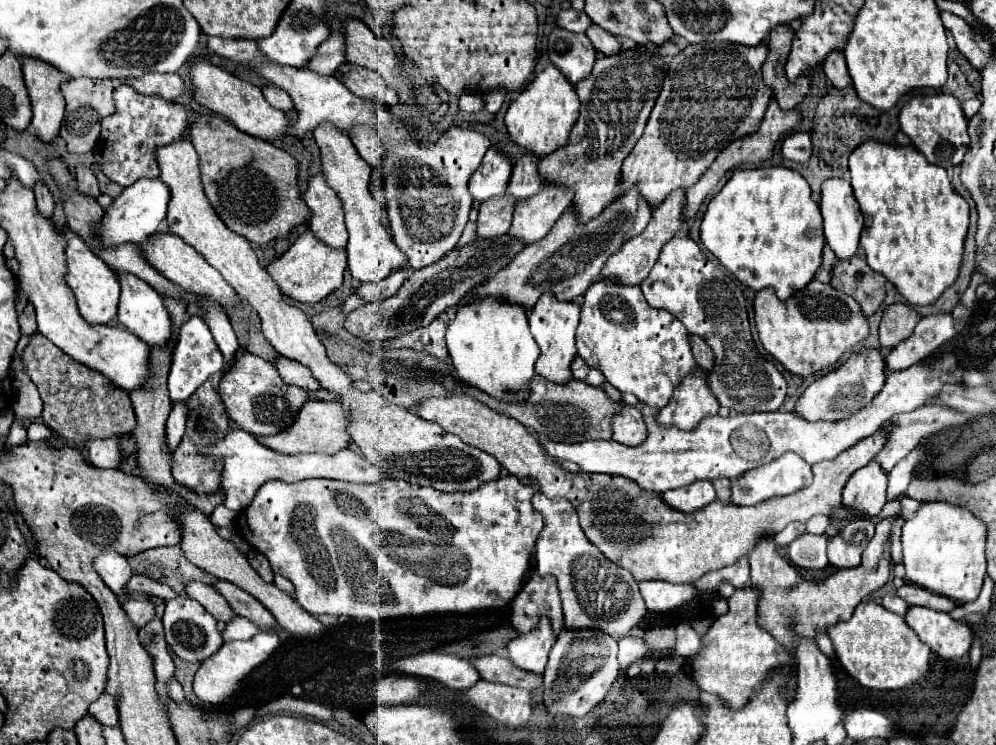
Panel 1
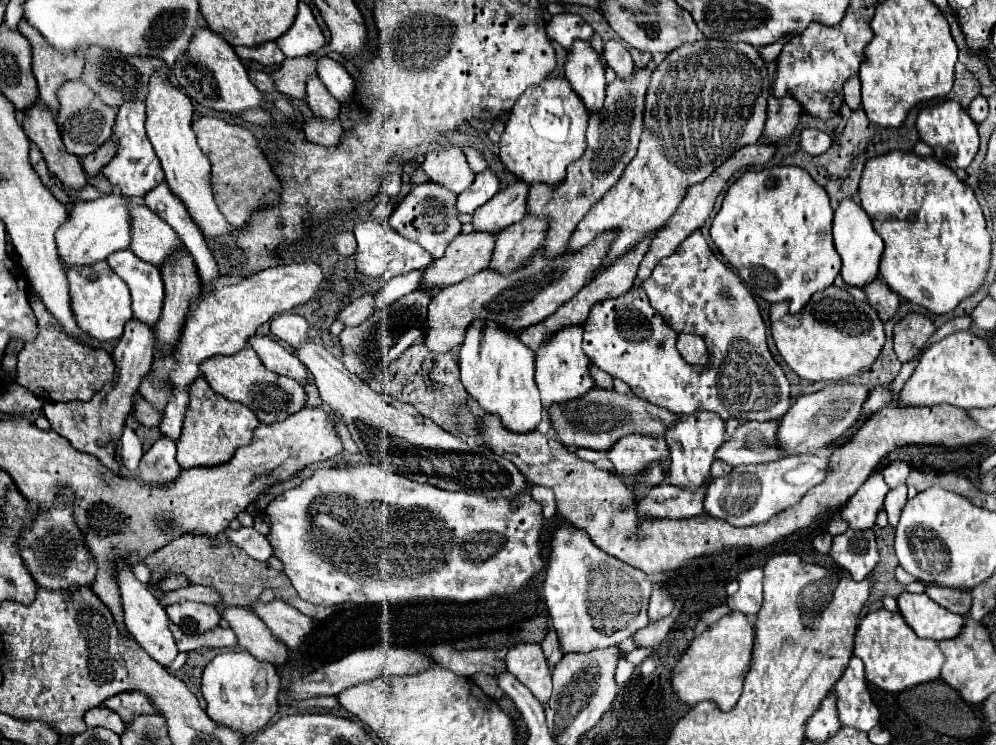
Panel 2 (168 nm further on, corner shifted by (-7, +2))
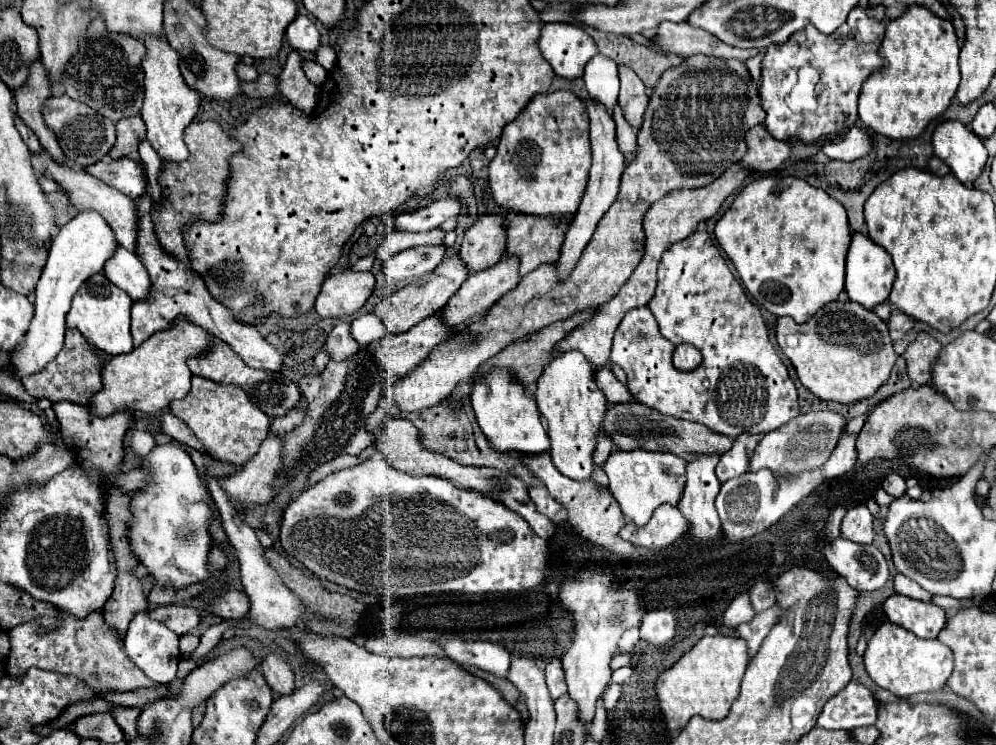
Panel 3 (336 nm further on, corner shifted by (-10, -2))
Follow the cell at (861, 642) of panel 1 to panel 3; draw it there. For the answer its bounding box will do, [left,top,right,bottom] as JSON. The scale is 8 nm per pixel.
[863,620,953,698]

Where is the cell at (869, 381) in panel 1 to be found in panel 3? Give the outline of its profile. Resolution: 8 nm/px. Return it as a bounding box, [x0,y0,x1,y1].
[751,410,847,474]

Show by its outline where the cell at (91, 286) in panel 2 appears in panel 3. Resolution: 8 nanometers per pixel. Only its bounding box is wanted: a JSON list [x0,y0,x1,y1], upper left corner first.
[67,272,133,356]

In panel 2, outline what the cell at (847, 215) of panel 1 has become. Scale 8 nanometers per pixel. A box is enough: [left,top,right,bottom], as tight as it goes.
[834,198,884,288]

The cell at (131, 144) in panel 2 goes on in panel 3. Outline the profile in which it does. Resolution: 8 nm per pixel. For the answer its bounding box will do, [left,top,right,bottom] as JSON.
[87,156,147,198]

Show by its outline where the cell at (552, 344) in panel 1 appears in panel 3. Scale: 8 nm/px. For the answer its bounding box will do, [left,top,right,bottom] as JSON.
[535,352,607,480]

